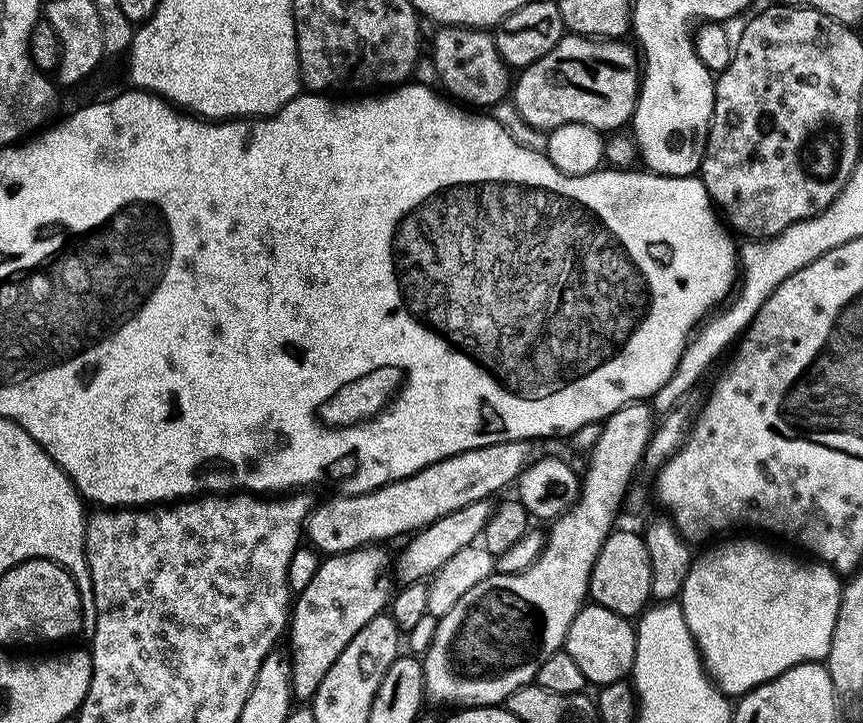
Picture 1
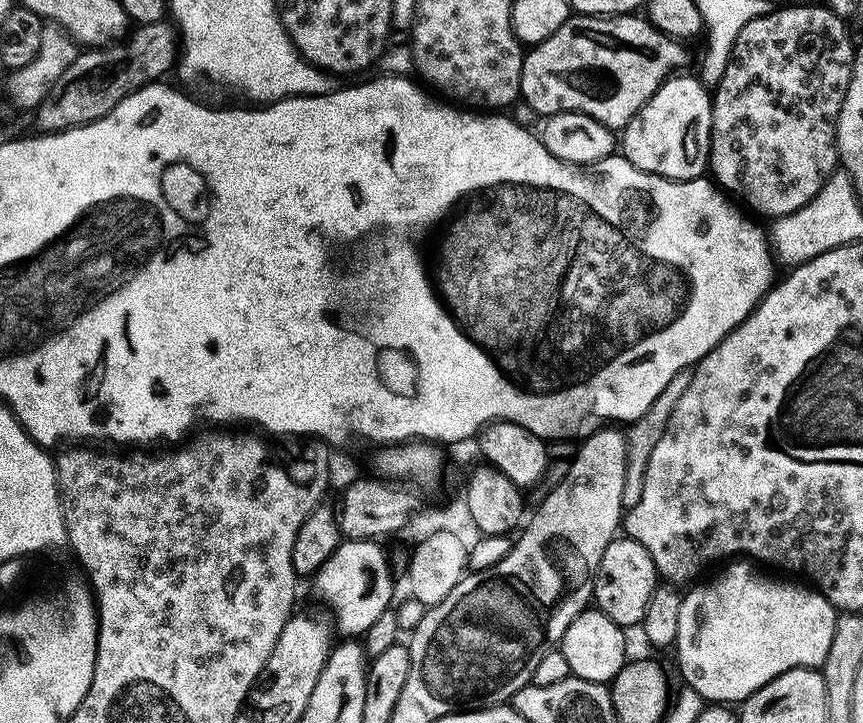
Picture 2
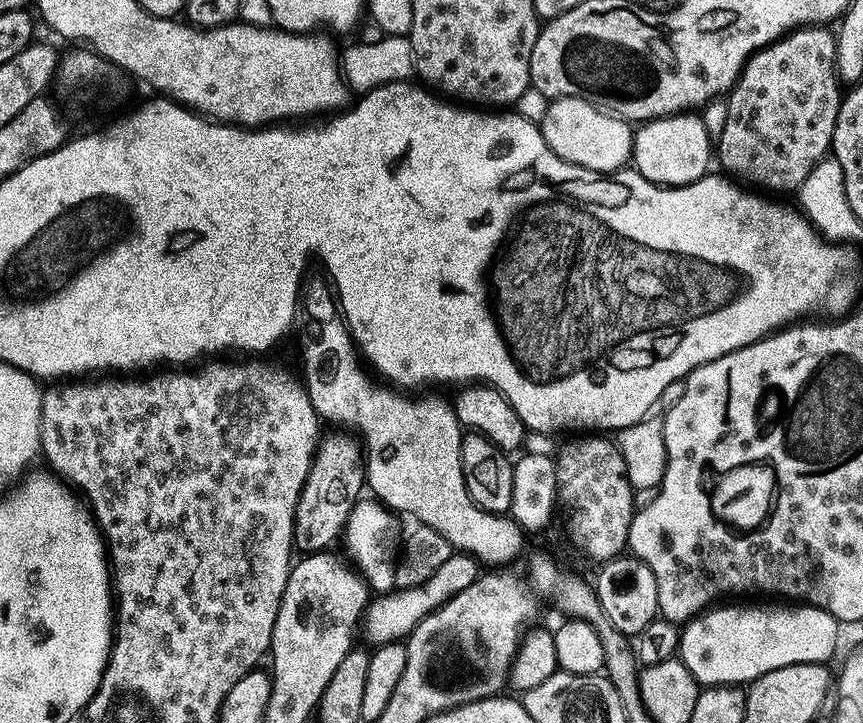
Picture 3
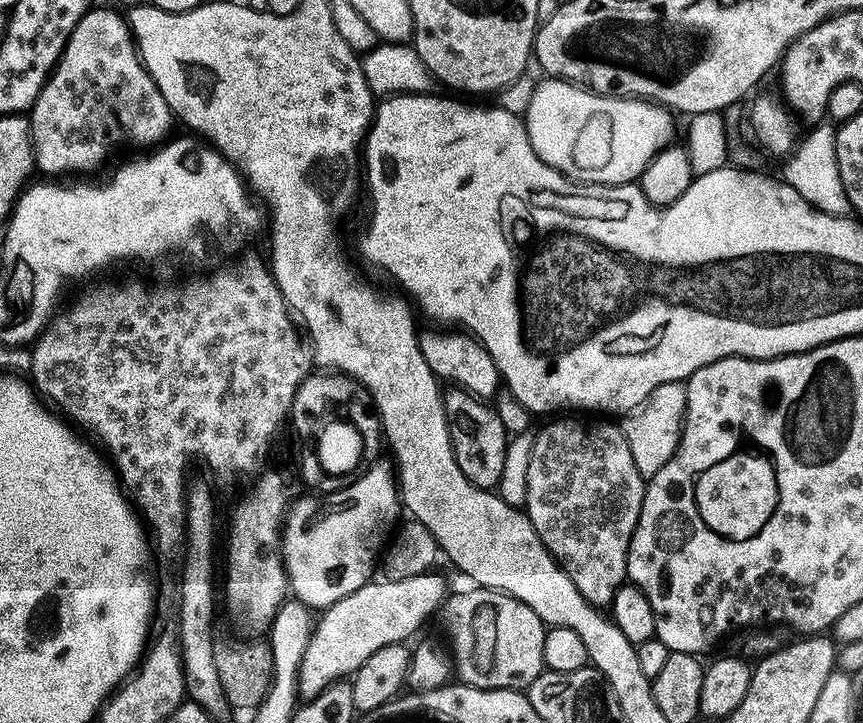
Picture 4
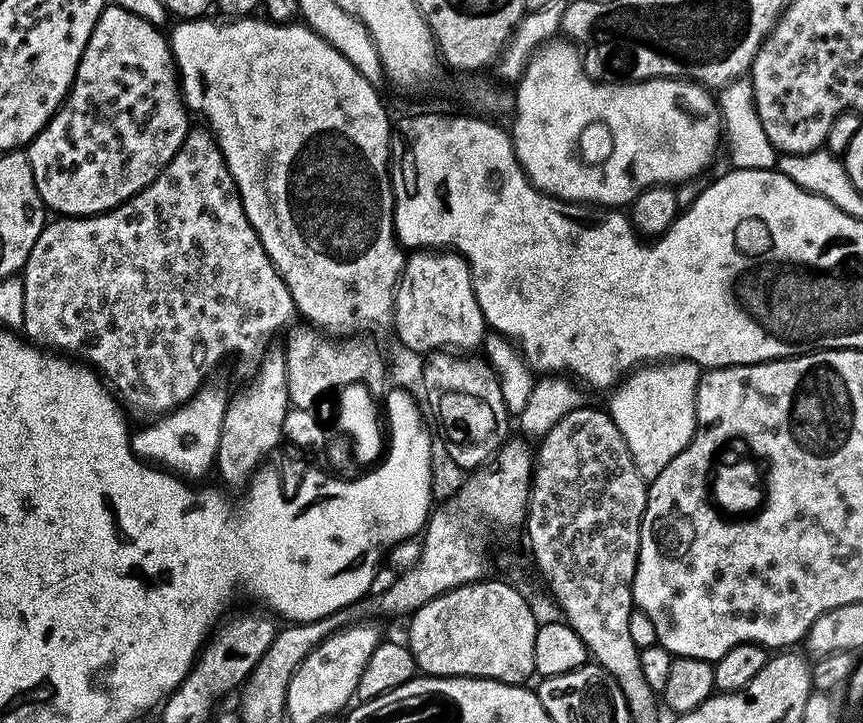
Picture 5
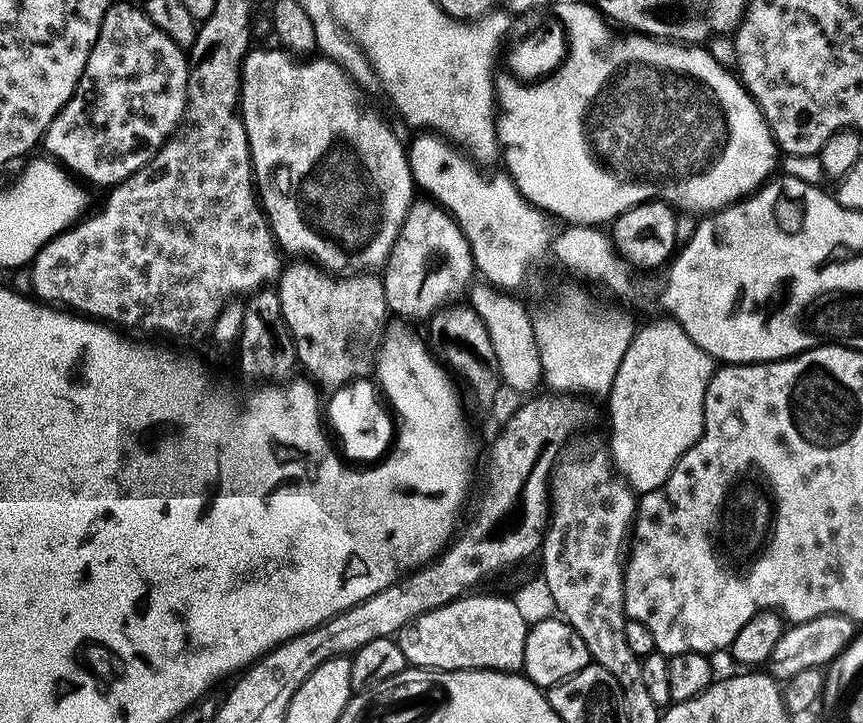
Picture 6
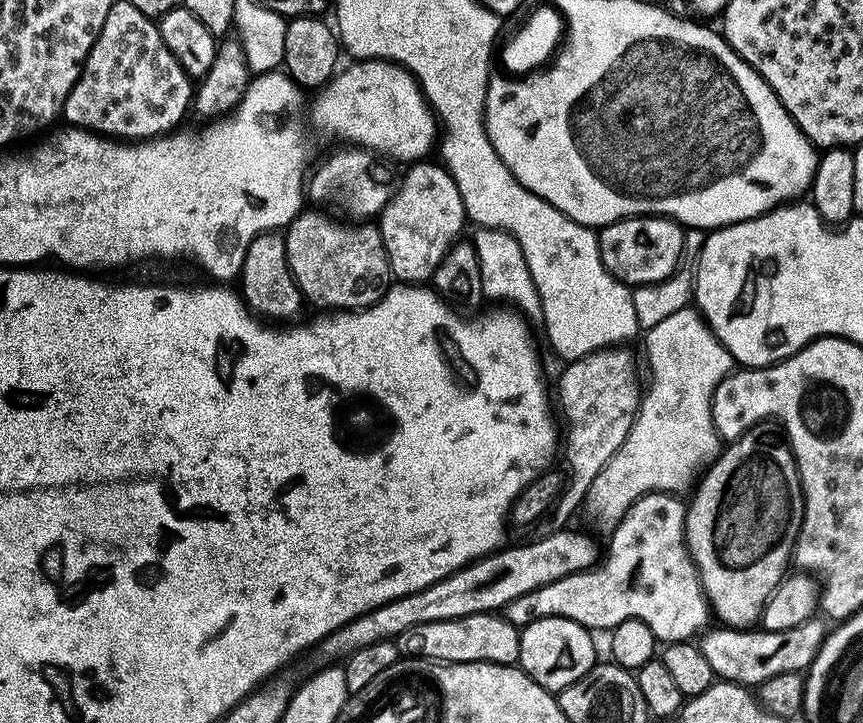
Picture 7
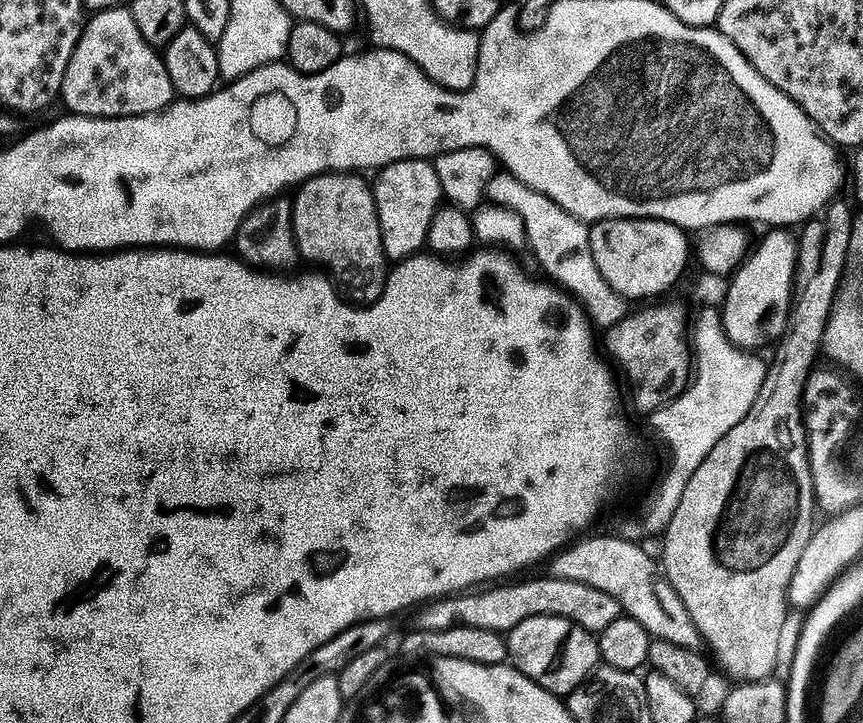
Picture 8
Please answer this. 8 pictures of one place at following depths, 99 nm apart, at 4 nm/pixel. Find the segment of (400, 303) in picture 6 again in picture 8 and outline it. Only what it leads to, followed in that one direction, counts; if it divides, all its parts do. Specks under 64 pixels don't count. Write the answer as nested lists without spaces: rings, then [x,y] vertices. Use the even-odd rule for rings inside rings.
[[[403,160],[379,169],[375,176],[372,193],[378,206],[384,252],[389,261],[399,262],[423,253],[436,213],[446,200],[435,163],[431,160]]]

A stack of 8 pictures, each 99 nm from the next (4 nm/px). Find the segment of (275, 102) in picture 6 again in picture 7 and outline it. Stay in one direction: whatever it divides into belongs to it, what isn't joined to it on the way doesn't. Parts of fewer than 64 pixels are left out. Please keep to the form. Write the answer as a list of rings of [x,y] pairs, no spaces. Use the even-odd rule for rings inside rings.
[[[355,146],[344,151],[348,152],[334,153],[317,172],[315,169],[311,173],[306,184],[307,199],[311,203],[313,200],[316,203],[313,205],[317,209],[327,210],[337,217],[347,218],[352,222],[375,221],[392,200],[394,180],[392,184],[392,172],[387,168],[389,165],[378,162],[373,153]]]

